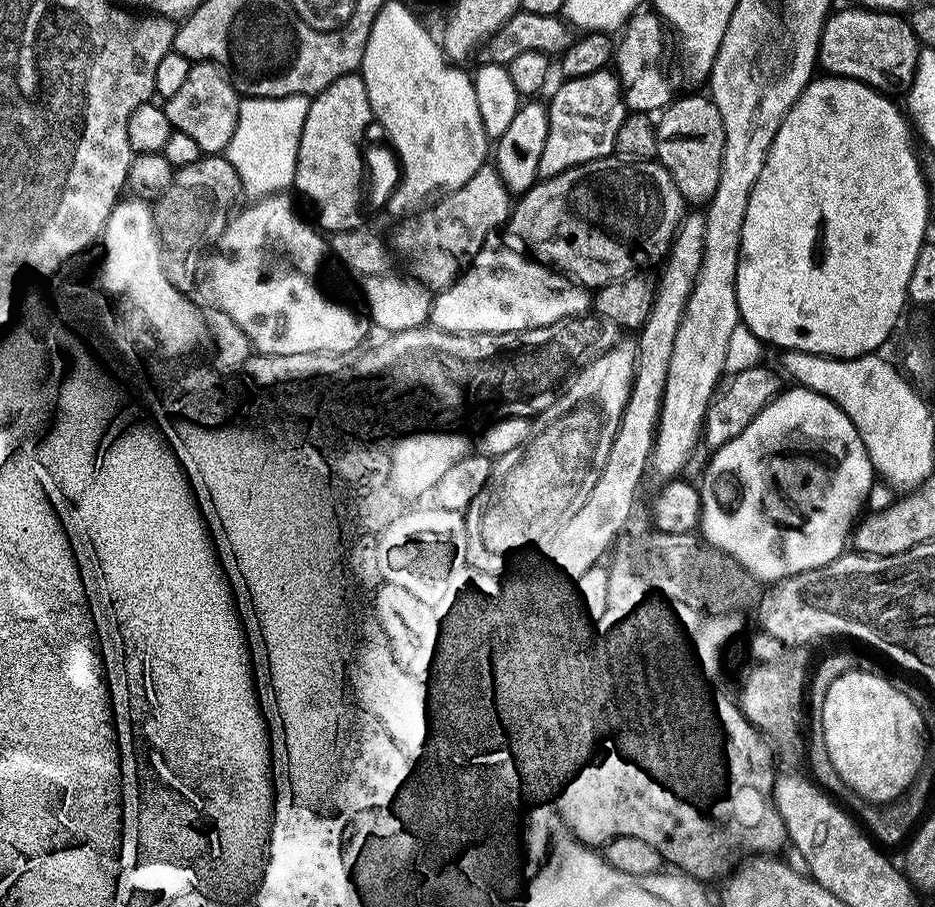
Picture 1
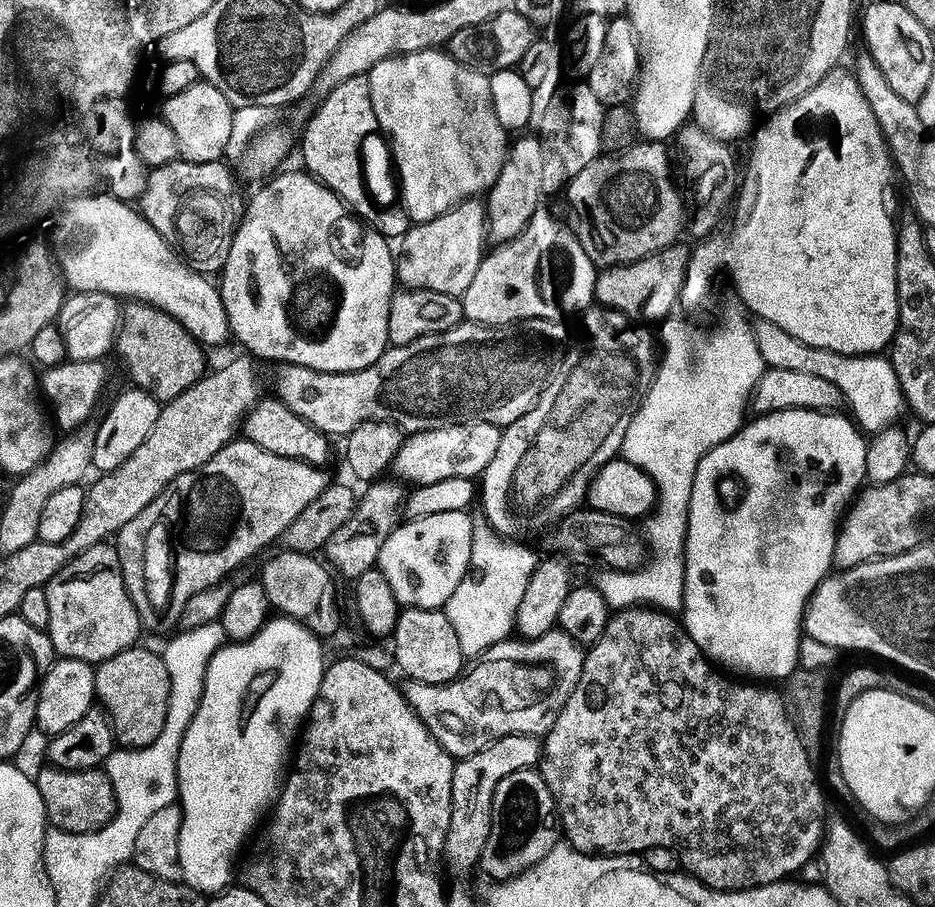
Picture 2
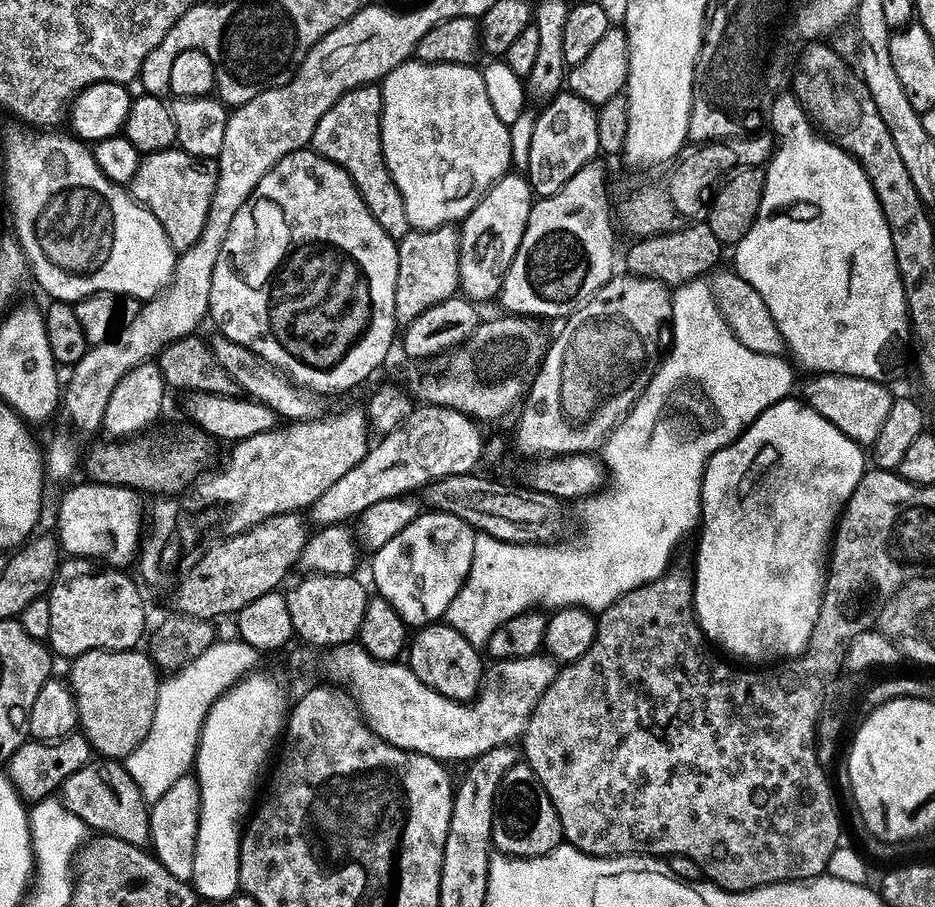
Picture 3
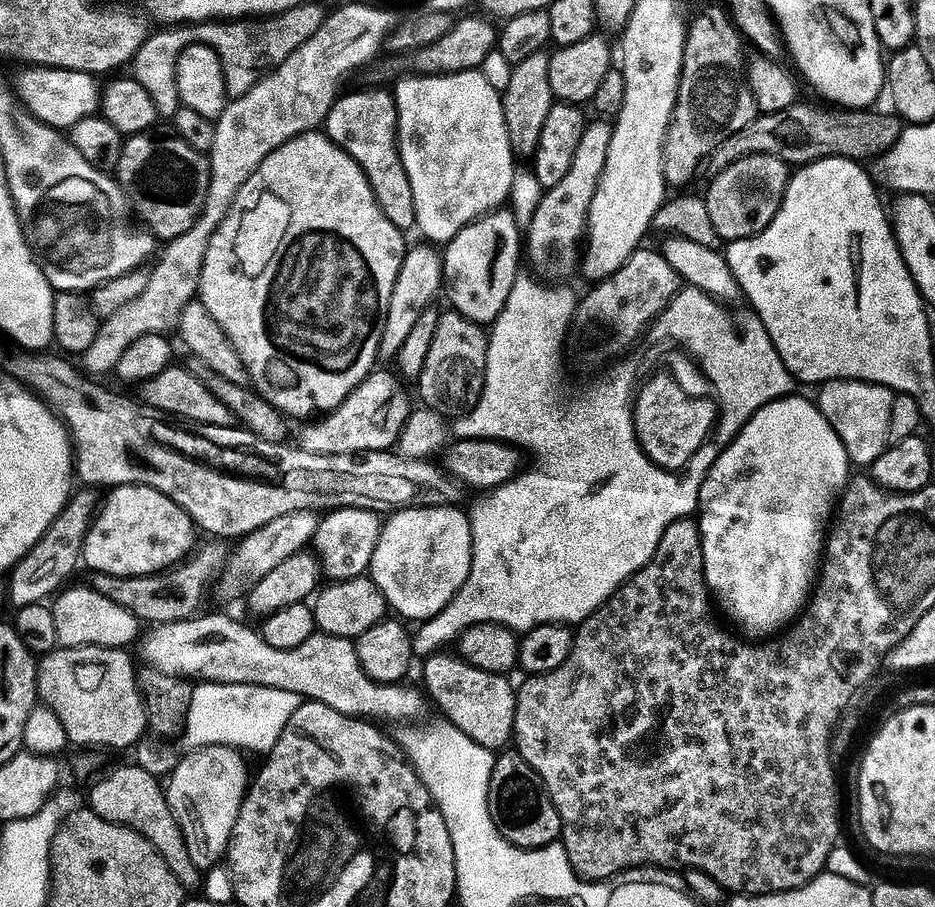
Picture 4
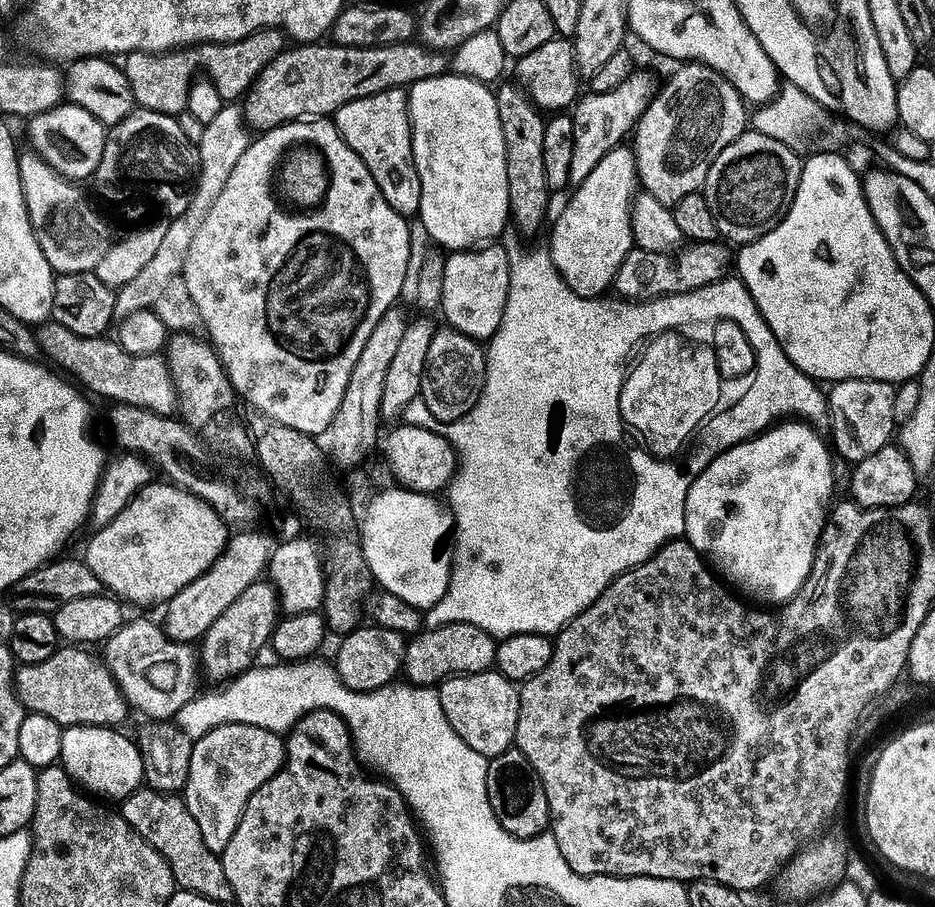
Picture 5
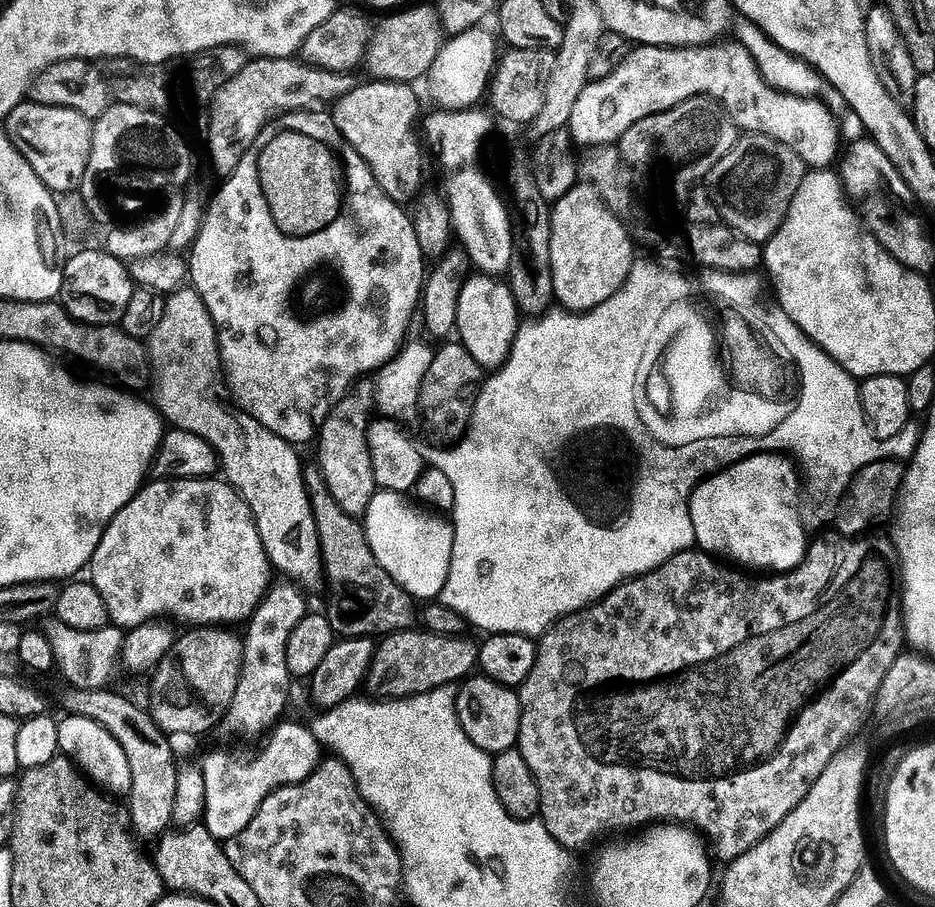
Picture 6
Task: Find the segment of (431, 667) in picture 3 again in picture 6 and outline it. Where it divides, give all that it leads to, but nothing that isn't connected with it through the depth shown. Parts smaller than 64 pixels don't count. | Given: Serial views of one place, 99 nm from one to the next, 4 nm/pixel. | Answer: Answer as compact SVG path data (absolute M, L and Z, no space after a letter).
M483 674L473 675L456 689L456 712L466 738L470 738L478 750L495 754L519 745L522 706L517 689L502 686Z

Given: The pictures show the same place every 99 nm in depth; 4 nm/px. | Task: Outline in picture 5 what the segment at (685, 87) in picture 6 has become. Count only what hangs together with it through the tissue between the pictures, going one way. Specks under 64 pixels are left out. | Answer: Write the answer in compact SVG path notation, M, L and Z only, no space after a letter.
M640 70L609 93L592 92L588 97L586 96L575 105L571 113L574 122L574 159L570 161L570 185L572 186L579 186L582 182L586 182L586 178L594 174L598 162L602 162L606 154L621 147L627 141L624 140L627 136L629 139L633 135L636 125L644 117L645 110L653 102L654 87L652 88L651 78Z

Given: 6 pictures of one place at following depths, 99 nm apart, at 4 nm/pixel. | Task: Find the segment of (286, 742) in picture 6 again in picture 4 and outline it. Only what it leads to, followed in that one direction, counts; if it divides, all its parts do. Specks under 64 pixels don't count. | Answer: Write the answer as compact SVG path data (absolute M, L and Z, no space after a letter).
M226 745L197 748L187 755L176 769L171 769L172 777L166 780L168 805L184 832L190 862L196 868L210 870L227 857L228 843L250 783L250 771L244 756Z

